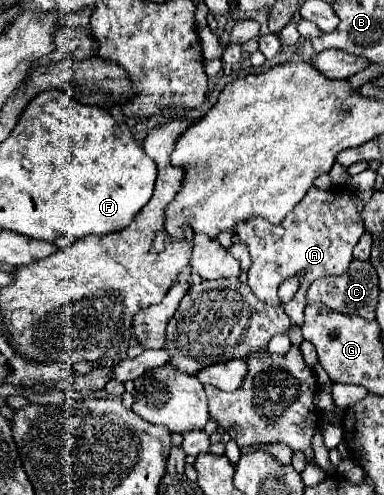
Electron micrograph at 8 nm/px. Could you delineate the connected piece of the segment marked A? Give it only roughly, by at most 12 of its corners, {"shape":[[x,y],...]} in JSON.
{"shape":[[346,185],[310,187],[284,223],[238,223],[248,285],[304,323],[306,291],[342,275],[366,233]]}

